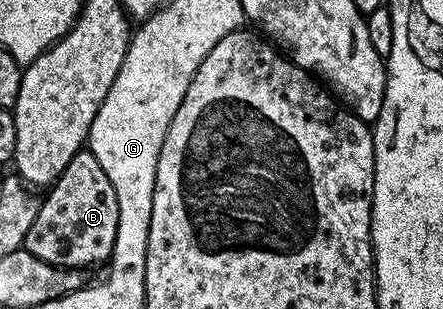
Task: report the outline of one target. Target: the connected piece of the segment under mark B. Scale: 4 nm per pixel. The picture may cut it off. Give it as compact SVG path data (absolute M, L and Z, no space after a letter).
M81 150L75 155L73 162L65 166L58 180L46 189L45 195L37 210L37 218L33 218L33 226L29 226L29 234L25 234L23 248L41 262L49 262L58 268L87 270L90 264L103 264L114 250L114 238L117 237L118 228L118 204L113 183L105 174L105 170L101 170L101 162L97 162L97 158L93 158L89 150Z

